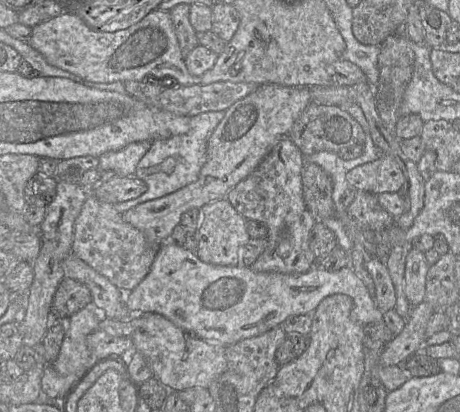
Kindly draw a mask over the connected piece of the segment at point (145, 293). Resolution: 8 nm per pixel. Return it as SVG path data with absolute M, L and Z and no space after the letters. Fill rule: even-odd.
M164 243L160 246L145 278L132 291L125 293L125 303L132 314L161 314L179 328L205 341L226 347L280 326L290 316L311 315L325 297L334 294L344 294L353 300L351 319L356 323L366 325L382 320L383 313L377 308L372 295L350 265L337 271L327 271L315 264L300 274L256 272L245 266L206 263L199 259L196 252L184 246Z

